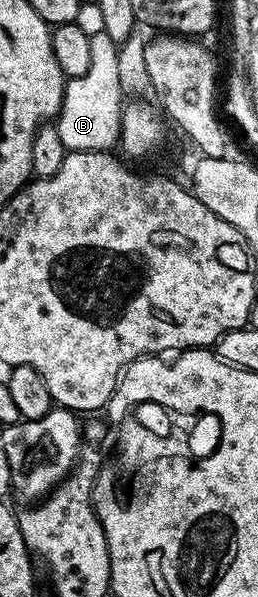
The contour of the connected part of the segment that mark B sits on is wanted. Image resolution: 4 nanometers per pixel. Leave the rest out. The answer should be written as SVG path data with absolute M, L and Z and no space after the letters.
M102 29L90 34L90 65L86 75L64 84L62 109L55 126L68 151L107 151L118 144L125 92L118 76L118 44Z

